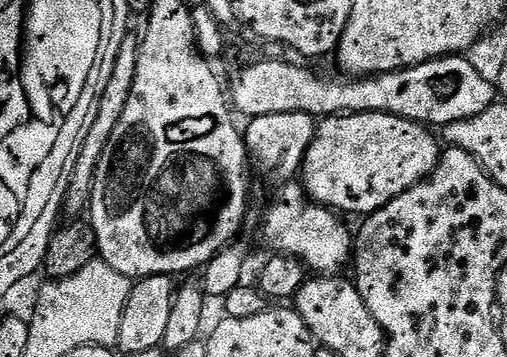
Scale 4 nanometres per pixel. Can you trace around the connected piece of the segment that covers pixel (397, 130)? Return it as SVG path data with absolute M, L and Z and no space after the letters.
M354 110L349 114L341 116L328 116L317 121L314 129L314 141L312 146L308 146L308 154L302 163L302 171L300 173L301 183L304 185L304 191L315 204L320 204L324 208L331 209L339 214L347 214L346 212L355 212L358 218L365 218L373 214L376 210L380 210L384 206L388 206L388 202L392 202L392 198L396 198L400 194L404 194L404 190L408 190L412 186L416 186L426 177L436 170L438 159L443 154L444 148L438 140L433 136L431 129L425 124L419 124L417 120L407 120L404 116L393 116L381 110Z

